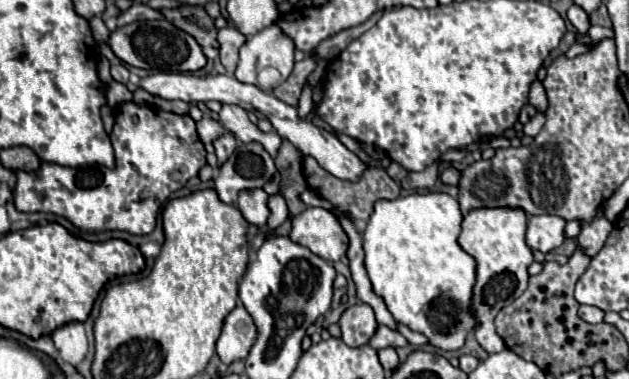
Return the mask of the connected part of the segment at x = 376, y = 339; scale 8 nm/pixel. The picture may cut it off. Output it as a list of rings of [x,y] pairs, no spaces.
[[[379,325],[375,335],[371,337],[371,343],[369,343],[373,349],[383,349],[383,347],[405,347],[407,345],[407,339],[397,333],[397,331],[391,331],[389,327],[385,325]]]

